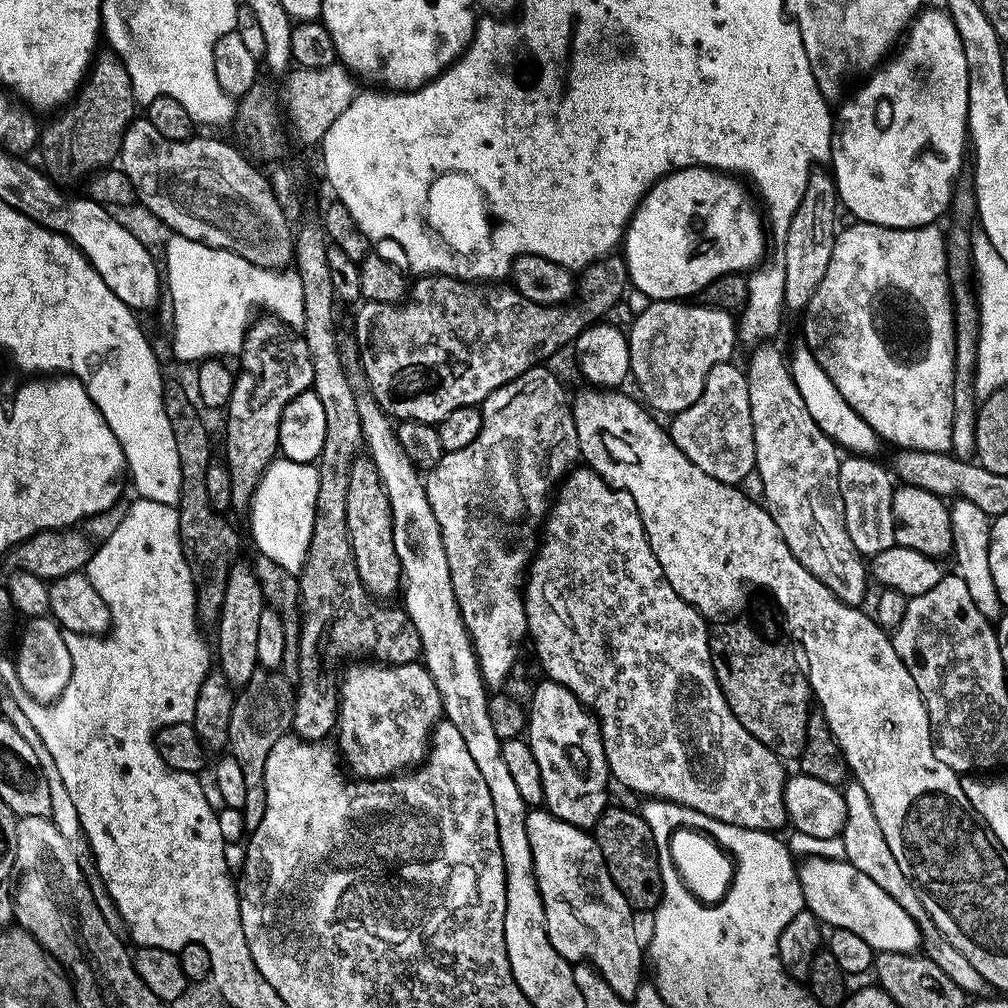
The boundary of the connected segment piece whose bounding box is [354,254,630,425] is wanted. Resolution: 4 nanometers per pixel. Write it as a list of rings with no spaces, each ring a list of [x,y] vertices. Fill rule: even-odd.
[[[609,254],[602,260],[596,260],[583,269],[578,276],[578,300],[584,304],[573,303],[571,306],[564,304],[539,304],[538,302],[530,302],[526,298],[522,298],[522,294],[518,294],[515,288],[505,286],[500,282],[484,283],[469,282],[466,280],[455,280],[453,276],[441,276],[439,274],[424,274],[419,277],[417,284],[413,283],[409,287],[408,295],[403,301],[397,305],[383,304],[382,302],[374,302],[373,300],[364,300],[363,303],[355,309],[356,312],[356,337],[354,343],[360,349],[360,364],[364,367],[364,376],[368,379],[368,390],[374,394],[374,398],[378,402],[378,406],[382,406],[382,410],[387,416],[392,417],[393,421],[417,420],[423,424],[439,424],[442,418],[446,418],[446,414],[450,414],[450,410],[458,410],[458,406],[481,405],[484,399],[494,390],[498,390],[506,382],[510,382],[514,378],[518,378],[526,370],[543,365],[547,356],[552,356],[559,350],[563,344],[571,345],[576,337],[580,335],[580,331],[587,328],[589,324],[599,321],[620,299],[624,296],[624,287],[629,287],[628,268],[624,265],[623,255]]]

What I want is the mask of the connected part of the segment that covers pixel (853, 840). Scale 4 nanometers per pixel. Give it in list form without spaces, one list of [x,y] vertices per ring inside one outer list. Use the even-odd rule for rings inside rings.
[[[848,782],[843,785],[842,791],[846,802],[846,822],[842,833],[843,859],[858,870],[862,870],[862,874],[866,874],[873,882],[878,882],[878,886],[882,886],[882,890],[886,890],[886,894],[890,894],[890,898],[894,898],[894,902],[898,902],[898,906],[902,906],[902,910],[906,910],[906,914],[910,914],[910,918],[914,918],[914,922],[920,927],[923,951],[928,959],[939,966],[942,974],[946,974],[946,978],[950,978],[950,982],[957,984],[969,997],[987,997],[990,986],[986,982],[986,978],[982,978],[982,974],[978,974],[978,970],[974,970],[974,966],[970,966],[970,962],[966,962],[962,953],[936,929],[936,924],[930,918],[930,914],[926,914],[910,878],[906,878],[906,874],[902,874],[902,866],[898,866],[898,858],[894,858],[894,854],[890,854],[890,845],[886,842],[886,834],[882,834],[882,826],[878,826],[878,818],[874,818],[874,810],[870,806],[870,798],[866,795],[866,790],[862,790],[860,784]]]

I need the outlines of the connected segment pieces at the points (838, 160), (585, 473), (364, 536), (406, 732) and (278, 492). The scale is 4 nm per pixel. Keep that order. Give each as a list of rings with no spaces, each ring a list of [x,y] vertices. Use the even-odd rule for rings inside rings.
[[[925,7],[916,13],[899,41],[898,47],[871,73],[872,76],[848,101],[845,99],[834,112],[832,130],[832,155],[830,171],[836,182],[836,194],[841,205],[844,204],[853,212],[857,221],[865,224],[877,224],[887,228],[917,228],[937,223],[940,215],[949,211],[957,187],[956,175],[960,167],[966,164],[966,141],[968,140],[968,67],[966,66],[966,50],[962,50],[962,38],[954,26],[952,17],[943,7]]]
[[[576,466],[569,471],[555,493],[554,503],[542,528],[538,551],[526,573],[524,609],[528,619],[530,644],[532,640],[533,646],[536,647],[536,656],[544,667],[543,675],[556,684],[566,686],[566,690],[576,695],[584,703],[584,707],[591,710],[600,721],[600,737],[604,740],[608,770],[615,783],[617,780],[622,787],[629,788],[632,792],[641,792],[644,798],[684,804],[718,822],[726,822],[734,826],[775,833],[780,830],[776,828],[788,824],[788,811],[784,805],[785,765],[780,757],[766,746],[762,746],[762,742],[758,742],[758,738],[754,738],[754,734],[750,734],[750,730],[746,730],[746,726],[742,726],[738,718],[734,718],[724,692],[716,681],[716,672],[712,669],[712,651],[708,645],[709,625],[705,617],[701,616],[694,606],[687,604],[676,593],[674,586],[670,586],[662,566],[658,566],[658,558],[654,558],[650,550],[650,542],[644,533],[638,510],[634,506],[634,498],[630,498],[628,492],[613,488],[587,466]]]
[[[364,454],[357,455],[350,466],[350,482],[346,490],[346,526],[354,562],[358,566],[358,578],[362,578],[366,590],[377,598],[392,598],[395,592],[397,595],[402,588],[402,577],[398,554],[394,550],[390,504],[374,462]]]
[[[352,662],[338,680],[338,707],[336,709],[335,739],[340,739],[338,752],[353,777],[361,780],[391,778],[419,765],[428,754],[432,730],[440,723],[444,707],[434,686],[434,678],[423,663],[382,664],[379,662]]]
[[[277,458],[264,471],[264,477],[258,482],[256,493],[252,495],[250,513],[252,512],[252,540],[256,543],[256,552],[270,558],[282,566],[282,570],[299,573],[306,562],[306,554],[310,546],[310,534],[314,530],[314,510],[318,498],[319,467],[315,463],[299,464],[293,460]]]

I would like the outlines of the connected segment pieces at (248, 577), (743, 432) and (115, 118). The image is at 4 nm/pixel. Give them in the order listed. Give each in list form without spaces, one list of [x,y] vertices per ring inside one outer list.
[[[233,563],[226,578],[226,594],[222,594],[220,619],[214,625],[214,656],[220,659],[218,670],[228,679],[233,689],[239,690],[250,682],[258,670],[257,631],[258,620],[266,609],[262,586],[256,581],[256,570],[251,563]]]
[[[735,363],[719,364],[710,370],[702,398],[694,406],[675,413],[671,417],[670,435],[674,446],[698,466],[706,470],[710,478],[718,478],[723,484],[739,485],[756,466],[754,450],[754,426],[750,418],[750,390],[748,378],[743,367],[735,368]]]
[[[101,51],[93,59],[92,67],[76,95],[69,103],[63,105],[62,110],[57,111],[51,117],[53,120],[48,125],[46,123],[43,125],[40,133],[38,153],[40,152],[41,158],[44,159],[43,171],[47,172],[61,186],[69,186],[68,184],[74,183],[76,176],[82,175],[81,177],[83,177],[85,174],[109,167],[119,157],[122,138],[126,134],[126,130],[133,120],[137,119],[138,105],[130,82],[130,74],[121,57],[115,51],[107,51]]]

